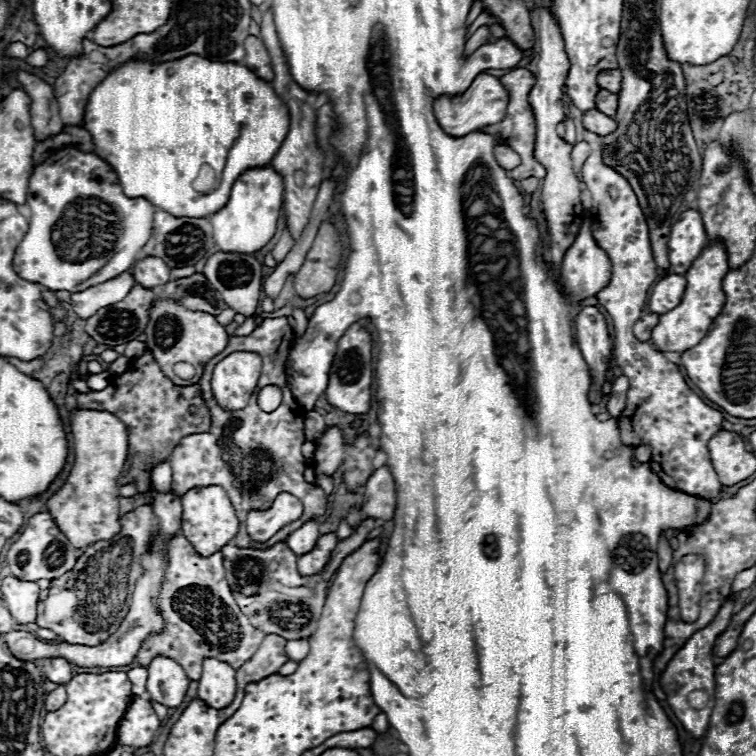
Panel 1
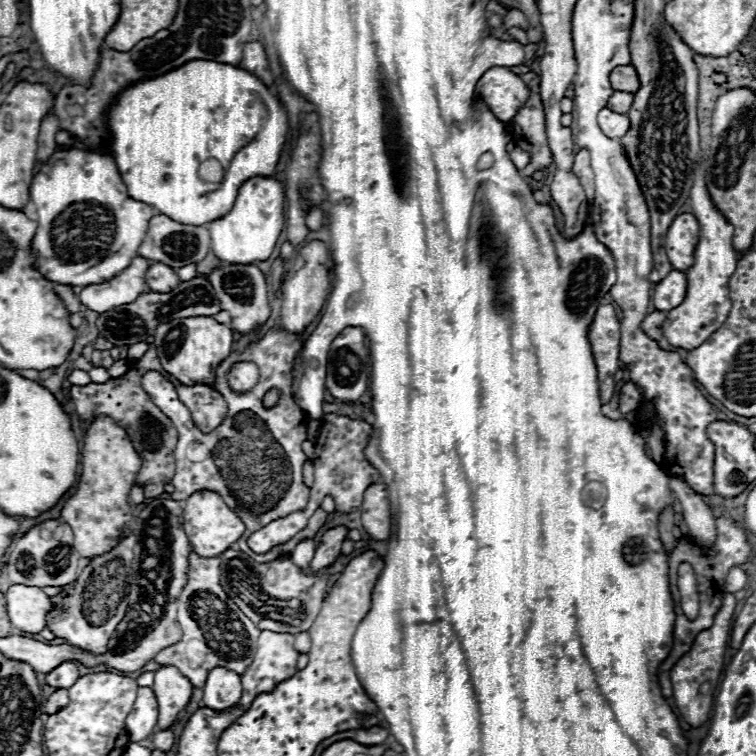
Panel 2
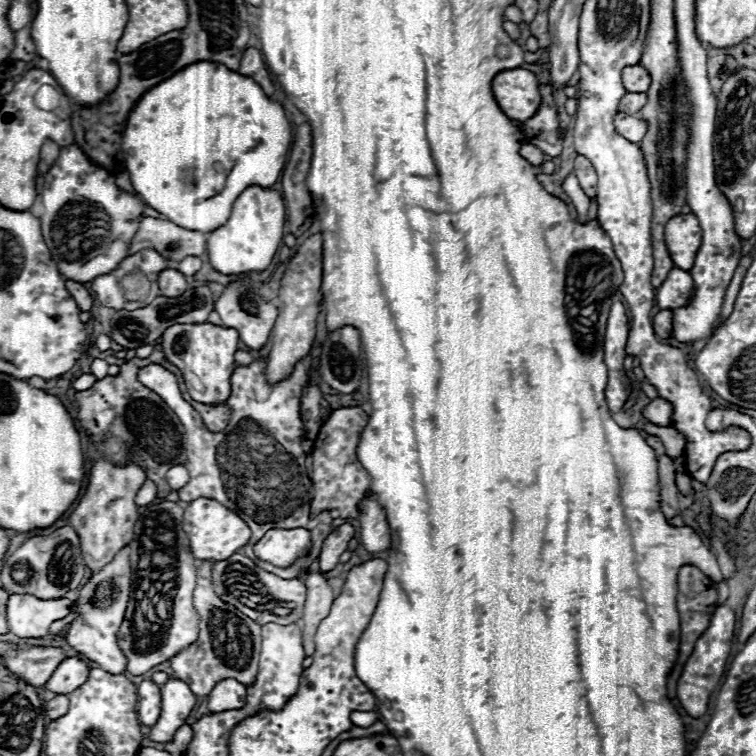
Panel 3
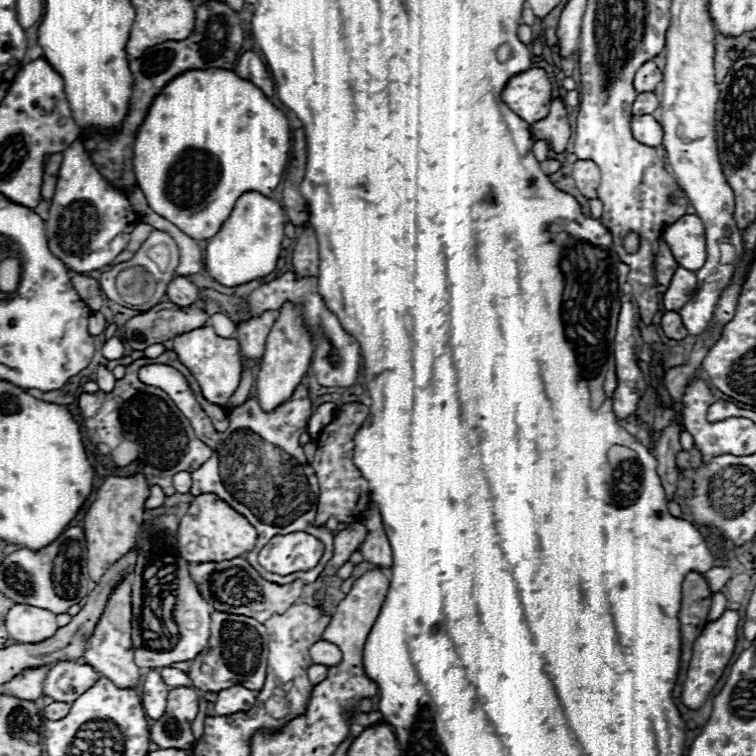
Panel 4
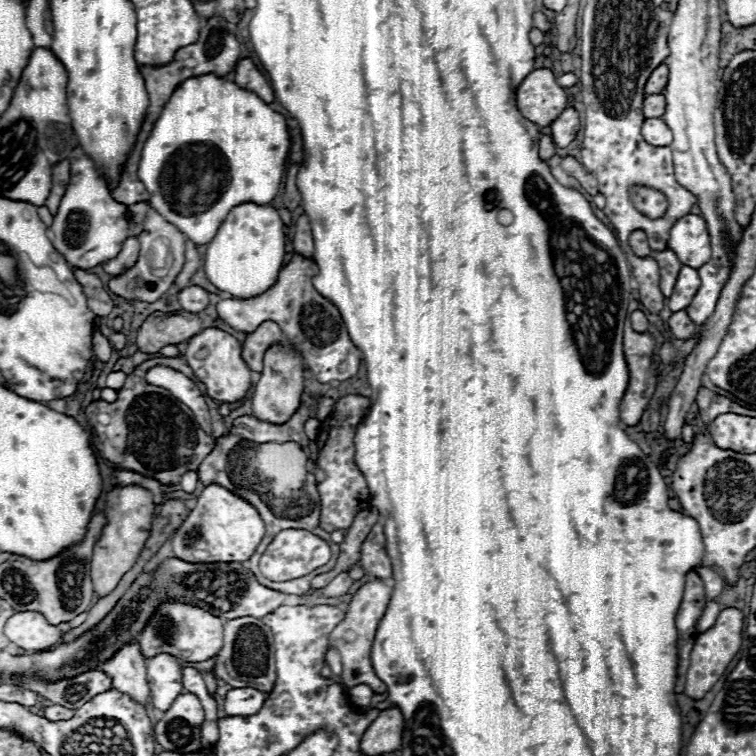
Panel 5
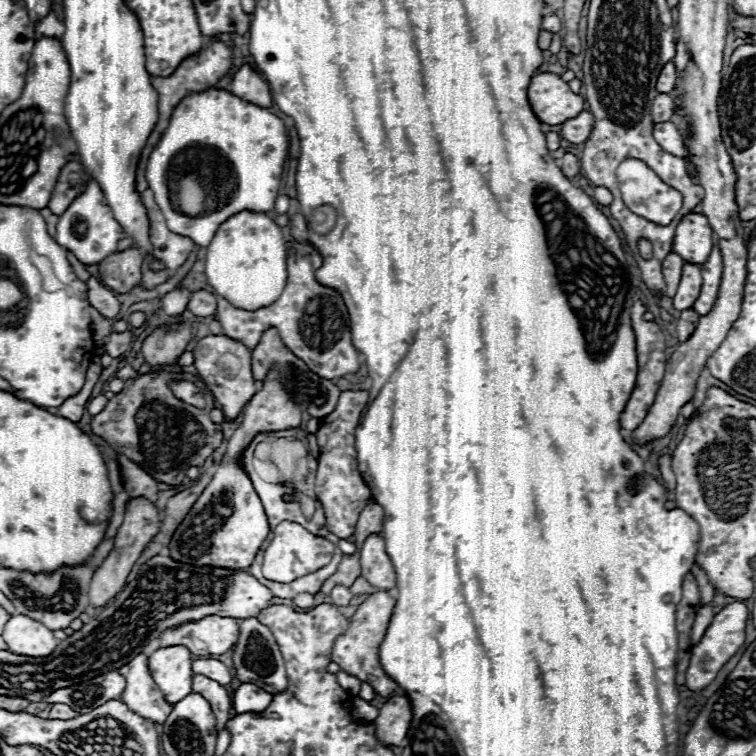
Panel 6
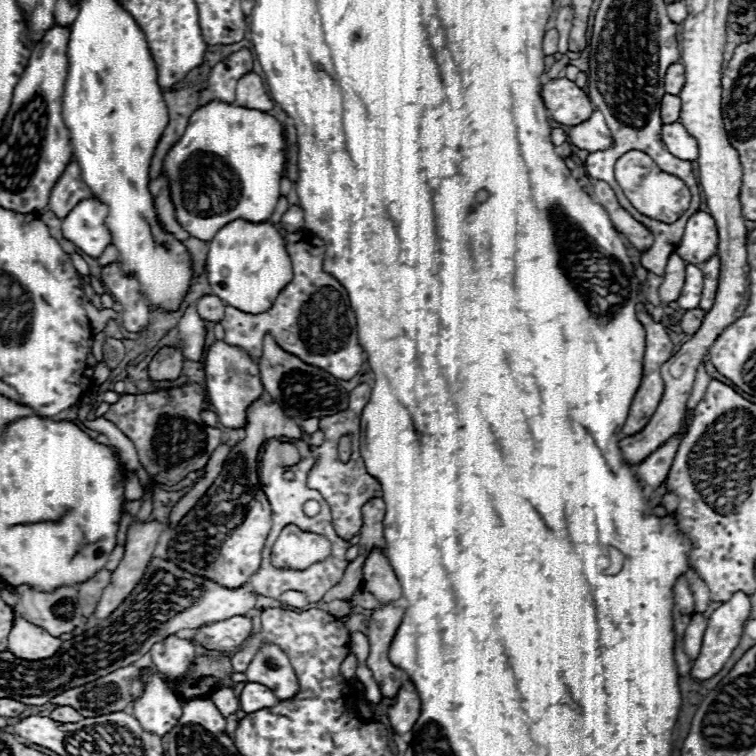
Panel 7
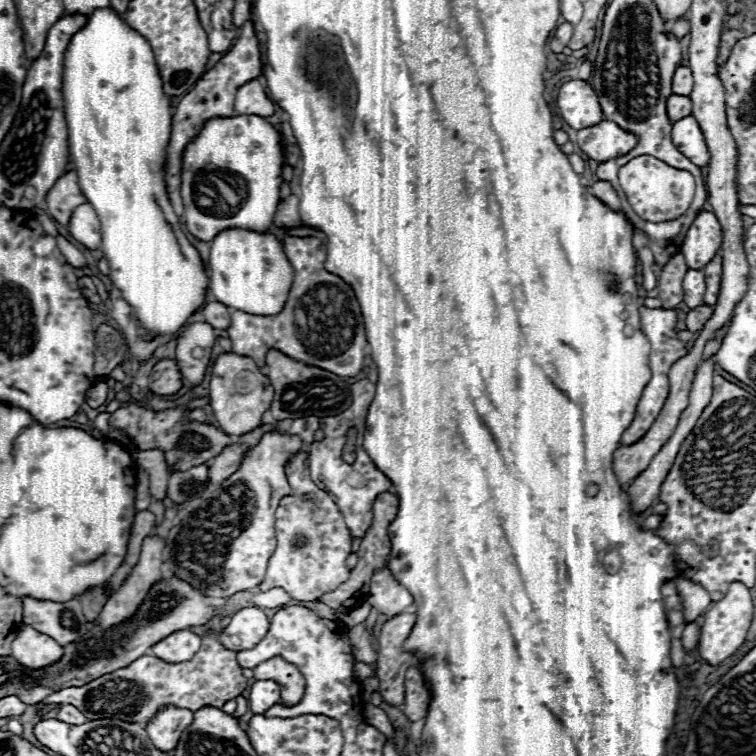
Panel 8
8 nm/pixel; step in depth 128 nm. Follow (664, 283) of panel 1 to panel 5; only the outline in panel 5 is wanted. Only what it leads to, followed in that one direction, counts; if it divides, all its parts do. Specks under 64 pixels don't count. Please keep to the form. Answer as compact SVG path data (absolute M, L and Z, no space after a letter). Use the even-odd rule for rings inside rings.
M682 266L680 272L678 272L678 278L676 278L676 284L674 284L674 292L668 298L668 308L672 312L684 310L692 302L698 288L700 288L698 270L690 268L690 266Z

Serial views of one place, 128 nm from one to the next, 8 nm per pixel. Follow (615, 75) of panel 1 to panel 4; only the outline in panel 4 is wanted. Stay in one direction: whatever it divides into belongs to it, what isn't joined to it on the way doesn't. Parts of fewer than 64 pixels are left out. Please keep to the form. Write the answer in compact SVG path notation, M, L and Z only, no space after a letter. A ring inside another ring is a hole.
M648 60L638 68L632 84L634 84L634 90L640 94L640 92L654 92L660 82L662 82L660 68L652 60Z

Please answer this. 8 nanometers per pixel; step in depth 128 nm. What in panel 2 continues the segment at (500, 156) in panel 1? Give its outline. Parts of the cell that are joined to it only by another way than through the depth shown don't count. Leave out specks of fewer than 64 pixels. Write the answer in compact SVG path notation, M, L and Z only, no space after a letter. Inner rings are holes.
M508 144L508 156L510 156L510 160L516 164L516 168L526 168L528 166L528 162L530 162L530 156L528 156L528 152L524 152L522 148L518 148L518 146L514 146L514 144Z

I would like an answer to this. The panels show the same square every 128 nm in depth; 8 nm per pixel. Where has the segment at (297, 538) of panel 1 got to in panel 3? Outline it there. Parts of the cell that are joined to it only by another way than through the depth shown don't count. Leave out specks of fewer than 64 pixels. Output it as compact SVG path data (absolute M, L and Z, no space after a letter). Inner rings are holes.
M308 570L300 578L304 580L304 584L308 588L308 598L306 598L304 616L302 616L302 644L304 644L304 654L312 656L316 628L318 628L320 620L330 612L334 594L332 594L332 588L328 586L328 580L320 572Z

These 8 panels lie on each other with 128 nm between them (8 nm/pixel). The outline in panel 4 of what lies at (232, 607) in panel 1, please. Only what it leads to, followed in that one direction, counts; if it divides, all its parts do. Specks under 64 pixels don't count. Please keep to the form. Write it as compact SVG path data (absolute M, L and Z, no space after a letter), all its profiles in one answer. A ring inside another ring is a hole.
M212 610L208 650L200 652L194 660L190 660L188 678L200 692L218 692L236 684L258 692L264 686L266 660L268 660L268 632L264 624L242 614L226 614Z

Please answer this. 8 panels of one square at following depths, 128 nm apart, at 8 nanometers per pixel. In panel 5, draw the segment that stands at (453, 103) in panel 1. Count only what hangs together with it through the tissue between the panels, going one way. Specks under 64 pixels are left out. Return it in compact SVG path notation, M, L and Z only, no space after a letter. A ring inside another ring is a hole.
M532 70L516 90L516 106L520 114L538 126L548 126L568 106L564 88L556 84L552 70Z

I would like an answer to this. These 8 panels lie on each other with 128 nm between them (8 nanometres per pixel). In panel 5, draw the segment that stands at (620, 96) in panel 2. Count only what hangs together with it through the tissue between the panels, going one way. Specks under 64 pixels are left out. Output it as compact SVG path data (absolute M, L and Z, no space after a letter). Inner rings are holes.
M648 94L648 96L644 96L642 114L644 114L644 118L662 118L664 106L666 106L666 100L662 94Z

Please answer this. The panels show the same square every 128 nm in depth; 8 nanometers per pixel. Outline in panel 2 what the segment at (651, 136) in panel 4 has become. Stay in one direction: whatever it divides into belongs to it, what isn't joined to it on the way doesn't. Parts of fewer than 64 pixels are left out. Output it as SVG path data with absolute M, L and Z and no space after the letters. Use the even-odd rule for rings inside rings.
M608 108L598 112L598 124L608 138L622 138L630 128L630 120L626 114L616 114Z

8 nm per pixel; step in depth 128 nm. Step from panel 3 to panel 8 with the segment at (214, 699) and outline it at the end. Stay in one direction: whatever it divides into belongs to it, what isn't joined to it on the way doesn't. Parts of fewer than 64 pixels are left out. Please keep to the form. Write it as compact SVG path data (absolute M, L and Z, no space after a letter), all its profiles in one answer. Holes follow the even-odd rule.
M272 680L254 682L248 694L248 706L254 714L266 712L270 706L280 702L280 686Z

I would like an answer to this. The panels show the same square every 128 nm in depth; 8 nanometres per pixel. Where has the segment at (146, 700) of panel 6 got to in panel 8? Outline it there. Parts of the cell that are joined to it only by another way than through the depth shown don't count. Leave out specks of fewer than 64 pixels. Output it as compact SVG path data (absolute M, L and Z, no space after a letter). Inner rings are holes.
M164 706L156 712L156 716L146 724L148 738L152 744L164 752L170 752L176 748L180 734L184 728L192 722L192 712L186 708L176 706Z

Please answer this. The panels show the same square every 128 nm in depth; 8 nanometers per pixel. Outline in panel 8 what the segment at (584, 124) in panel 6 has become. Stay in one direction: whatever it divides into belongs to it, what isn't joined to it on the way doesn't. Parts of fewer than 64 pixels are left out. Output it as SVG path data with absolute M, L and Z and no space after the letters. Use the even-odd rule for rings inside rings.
M602 120L600 124L590 128L582 128L576 136L578 148L598 162L622 156L636 146L636 136L624 132L620 126L608 120Z

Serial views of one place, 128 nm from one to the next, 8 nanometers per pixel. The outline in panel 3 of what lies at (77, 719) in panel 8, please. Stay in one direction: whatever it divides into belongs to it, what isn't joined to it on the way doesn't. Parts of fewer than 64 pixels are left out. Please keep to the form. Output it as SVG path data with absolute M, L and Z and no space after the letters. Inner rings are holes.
M66 694L54 696L50 702L44 704L44 712L50 720L56 720L56 718L64 716L68 712L68 696Z

